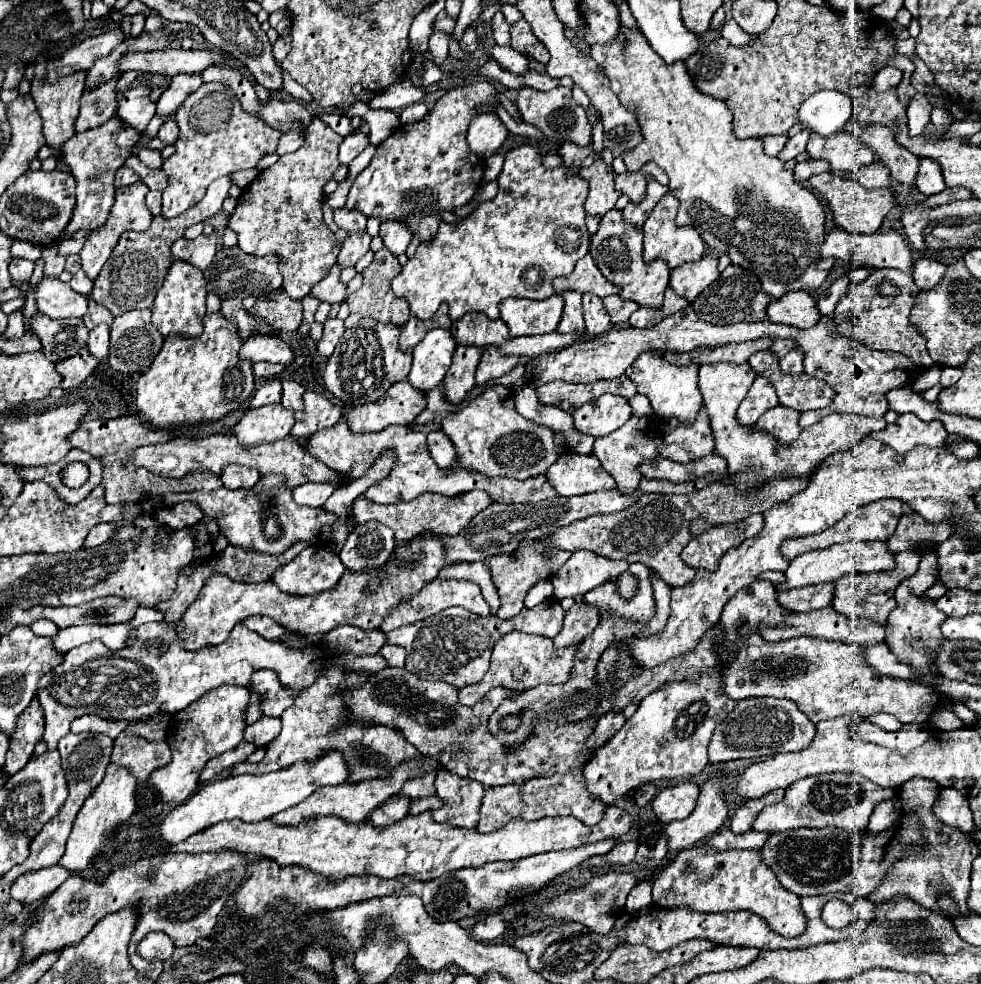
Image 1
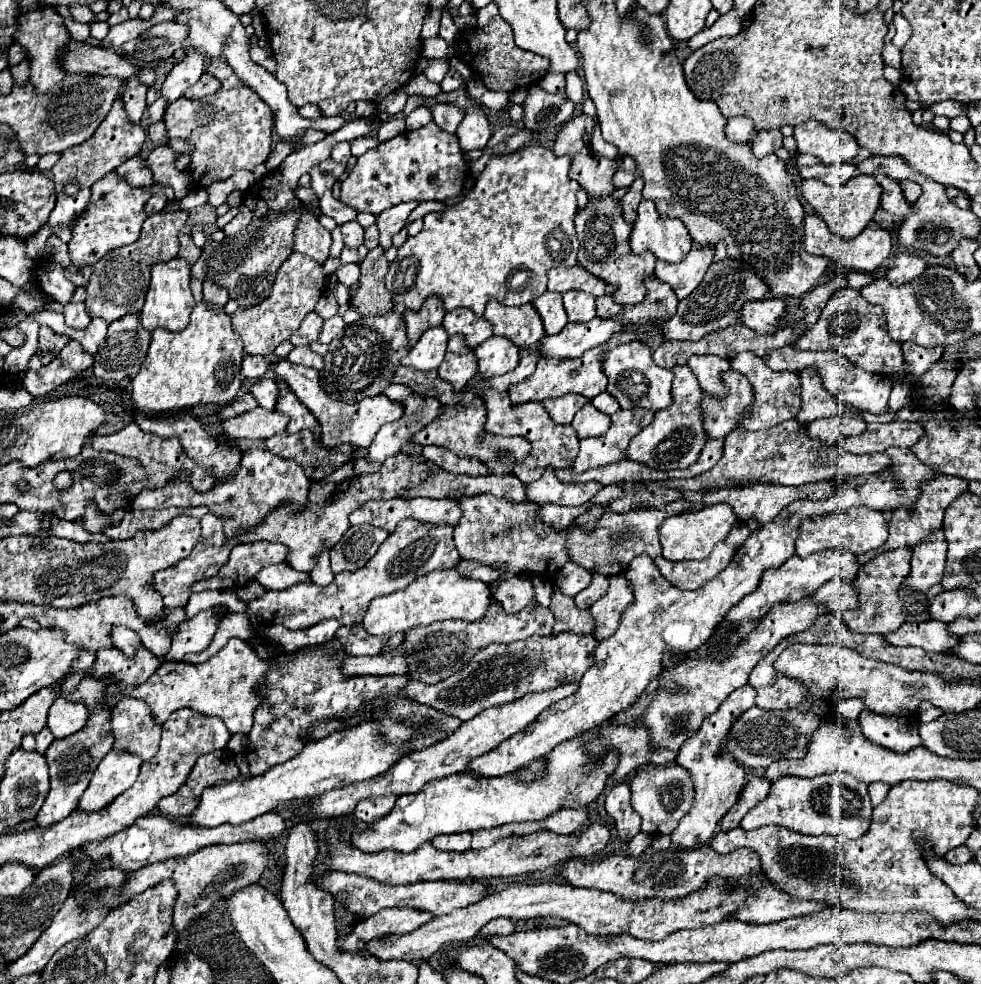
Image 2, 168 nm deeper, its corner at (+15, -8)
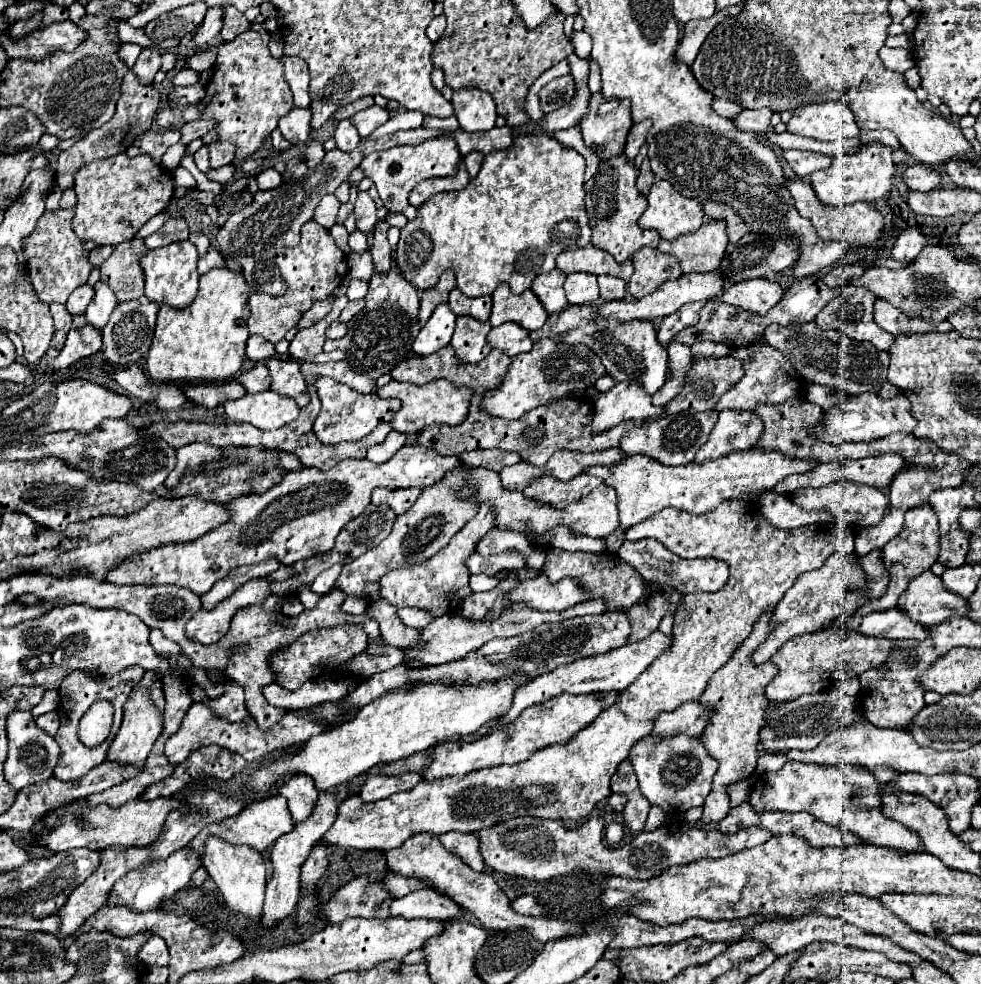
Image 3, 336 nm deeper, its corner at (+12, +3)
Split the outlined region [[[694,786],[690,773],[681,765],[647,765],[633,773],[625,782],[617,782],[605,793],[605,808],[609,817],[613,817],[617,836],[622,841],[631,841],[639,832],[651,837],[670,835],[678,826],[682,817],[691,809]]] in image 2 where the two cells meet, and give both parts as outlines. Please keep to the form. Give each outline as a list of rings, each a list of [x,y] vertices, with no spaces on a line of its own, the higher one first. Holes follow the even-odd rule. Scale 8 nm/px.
[[[675,762],[664,766],[647,765],[633,773],[628,784],[632,809],[641,817],[640,832],[651,837],[670,835],[691,809],[695,792],[690,773]]]
[[[628,781],[617,782],[605,793],[605,808],[613,817],[617,836],[622,841],[631,841],[640,832],[641,817],[632,809]]]

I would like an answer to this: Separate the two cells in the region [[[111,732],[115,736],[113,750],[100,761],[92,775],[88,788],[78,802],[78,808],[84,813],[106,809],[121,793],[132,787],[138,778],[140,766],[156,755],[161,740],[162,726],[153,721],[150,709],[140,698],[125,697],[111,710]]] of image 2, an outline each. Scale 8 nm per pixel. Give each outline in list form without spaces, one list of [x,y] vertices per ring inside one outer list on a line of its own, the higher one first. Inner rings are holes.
[[[125,697],[111,710],[111,732],[115,736],[113,750],[128,752],[141,761],[148,762],[156,755],[161,740],[162,726],[159,722],[153,721],[150,709],[140,698]]]
[[[111,750],[98,764],[77,809],[84,813],[106,809],[116,797],[132,787],[142,764],[141,758],[136,755]]]

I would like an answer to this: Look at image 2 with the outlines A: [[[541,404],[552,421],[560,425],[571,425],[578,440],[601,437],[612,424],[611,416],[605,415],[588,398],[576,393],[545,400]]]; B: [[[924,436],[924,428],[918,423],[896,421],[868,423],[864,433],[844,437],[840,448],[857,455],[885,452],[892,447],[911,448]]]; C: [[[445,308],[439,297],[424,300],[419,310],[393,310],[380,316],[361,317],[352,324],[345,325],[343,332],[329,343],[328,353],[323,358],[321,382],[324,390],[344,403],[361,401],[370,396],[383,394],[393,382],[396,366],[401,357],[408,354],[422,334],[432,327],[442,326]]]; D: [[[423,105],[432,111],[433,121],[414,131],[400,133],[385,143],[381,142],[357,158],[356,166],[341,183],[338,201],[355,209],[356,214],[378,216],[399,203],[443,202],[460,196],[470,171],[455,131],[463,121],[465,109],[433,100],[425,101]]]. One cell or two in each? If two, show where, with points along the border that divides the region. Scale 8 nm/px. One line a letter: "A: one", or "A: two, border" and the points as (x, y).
A: two, border (589, 402), (573, 416), (571, 424)
B: one
C: two, border (401, 311), (400, 314), (404, 322), (407, 338), (406, 345), (409, 348)
D: two, border (433, 122), (444, 130), (454, 134)

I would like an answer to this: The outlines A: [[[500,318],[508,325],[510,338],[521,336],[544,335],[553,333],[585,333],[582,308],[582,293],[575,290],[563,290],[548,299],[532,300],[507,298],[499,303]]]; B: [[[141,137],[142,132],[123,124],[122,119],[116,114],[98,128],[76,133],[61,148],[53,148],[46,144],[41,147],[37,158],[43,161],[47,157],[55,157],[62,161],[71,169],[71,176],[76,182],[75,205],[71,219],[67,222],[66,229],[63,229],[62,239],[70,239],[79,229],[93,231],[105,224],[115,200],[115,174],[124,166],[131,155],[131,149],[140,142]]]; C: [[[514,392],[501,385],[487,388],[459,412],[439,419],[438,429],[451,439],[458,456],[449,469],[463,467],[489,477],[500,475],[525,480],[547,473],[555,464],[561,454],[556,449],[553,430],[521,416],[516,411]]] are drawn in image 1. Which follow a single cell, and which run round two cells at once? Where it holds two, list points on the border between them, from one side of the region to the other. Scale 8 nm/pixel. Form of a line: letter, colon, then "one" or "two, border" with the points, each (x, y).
A: two, border (557, 294), (563, 299), (560, 320), (556, 326), (557, 329)
B: one
C: one

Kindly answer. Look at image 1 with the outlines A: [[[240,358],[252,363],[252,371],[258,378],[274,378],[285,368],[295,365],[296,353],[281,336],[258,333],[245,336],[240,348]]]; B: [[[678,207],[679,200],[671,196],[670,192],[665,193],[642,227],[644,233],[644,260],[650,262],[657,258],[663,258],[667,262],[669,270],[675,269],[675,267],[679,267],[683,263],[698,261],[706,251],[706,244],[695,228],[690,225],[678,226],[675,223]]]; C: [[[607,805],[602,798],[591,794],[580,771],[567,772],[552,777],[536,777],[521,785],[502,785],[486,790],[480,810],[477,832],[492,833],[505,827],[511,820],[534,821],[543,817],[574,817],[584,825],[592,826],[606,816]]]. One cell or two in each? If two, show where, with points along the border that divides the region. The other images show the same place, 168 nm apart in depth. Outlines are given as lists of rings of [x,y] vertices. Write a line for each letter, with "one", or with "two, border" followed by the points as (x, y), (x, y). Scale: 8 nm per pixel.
A: two, border (252, 364), (258, 361), (267, 361), (282, 363), (286, 367)
B: one
C: one

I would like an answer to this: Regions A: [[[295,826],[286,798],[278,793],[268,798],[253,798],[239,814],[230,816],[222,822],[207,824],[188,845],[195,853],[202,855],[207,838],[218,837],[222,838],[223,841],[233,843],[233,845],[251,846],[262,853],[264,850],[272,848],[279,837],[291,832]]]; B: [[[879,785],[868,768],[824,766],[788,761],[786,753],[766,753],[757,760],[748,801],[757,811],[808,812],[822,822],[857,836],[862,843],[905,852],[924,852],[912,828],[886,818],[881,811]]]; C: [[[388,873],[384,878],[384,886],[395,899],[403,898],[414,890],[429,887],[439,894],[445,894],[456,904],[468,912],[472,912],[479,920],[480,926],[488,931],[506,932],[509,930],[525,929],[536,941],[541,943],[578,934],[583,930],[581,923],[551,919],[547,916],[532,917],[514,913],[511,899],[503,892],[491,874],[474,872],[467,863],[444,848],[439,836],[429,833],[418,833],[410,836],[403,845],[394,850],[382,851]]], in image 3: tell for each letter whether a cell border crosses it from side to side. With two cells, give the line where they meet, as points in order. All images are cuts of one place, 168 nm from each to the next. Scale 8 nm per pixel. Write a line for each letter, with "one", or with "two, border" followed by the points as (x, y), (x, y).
A: one
B: two, border (787, 760), (777, 770), (755, 776)
C: two, border (388, 871), (402, 874), (406, 877), (421, 878), (428, 886)

